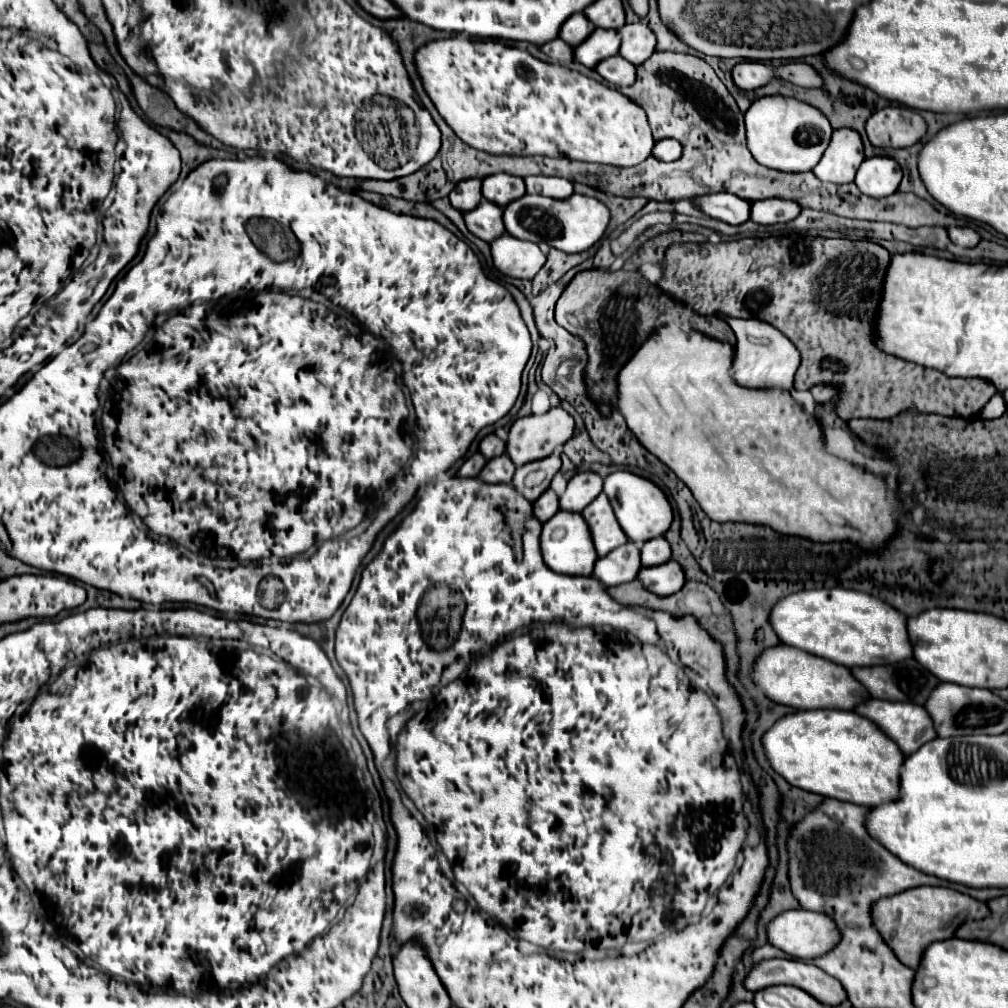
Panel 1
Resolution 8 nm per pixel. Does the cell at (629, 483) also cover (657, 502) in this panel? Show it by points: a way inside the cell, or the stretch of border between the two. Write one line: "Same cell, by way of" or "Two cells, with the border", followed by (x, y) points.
Same cell, by way of (643, 494)

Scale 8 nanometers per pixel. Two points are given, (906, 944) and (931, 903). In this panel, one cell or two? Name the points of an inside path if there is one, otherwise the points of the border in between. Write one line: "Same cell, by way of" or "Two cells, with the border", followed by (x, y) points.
Same cell, by way of (908, 933)

